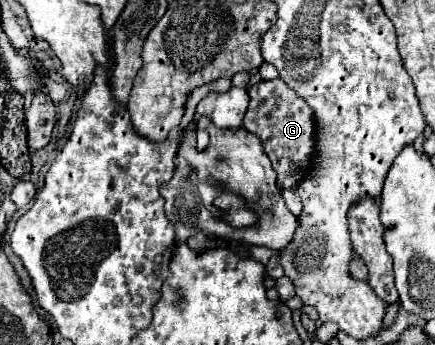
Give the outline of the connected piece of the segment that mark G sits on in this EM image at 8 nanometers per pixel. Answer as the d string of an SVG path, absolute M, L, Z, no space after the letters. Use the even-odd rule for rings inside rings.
M282 78L260 80L250 86L248 94L250 106L244 116L244 128L262 140L264 152L278 174L278 186L294 190L296 184L300 184L300 176L306 176L308 168L312 168L316 152L316 118L312 118L312 108L308 108L308 104L300 100Z

